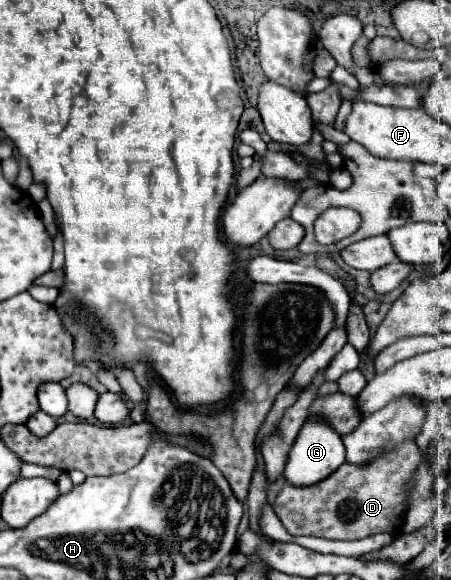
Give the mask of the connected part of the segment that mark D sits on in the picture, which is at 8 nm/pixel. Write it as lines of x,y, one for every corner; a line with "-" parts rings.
406,439
400,447
394,447
392,451
386,451
380,455
376,463
368,463
368,467
352,467
352,463
344,463
340,469
336,469
330,477
324,481
310,485
310,487
294,487
284,485
282,491
276,495
274,501
274,513
286,527
286,531
294,537
300,535
314,535
324,539
364,539
368,535
376,533
396,533
400,525
404,523
404,511
408,509
408,495
414,489
414,473
424,463
424,457
416,445
414,439

